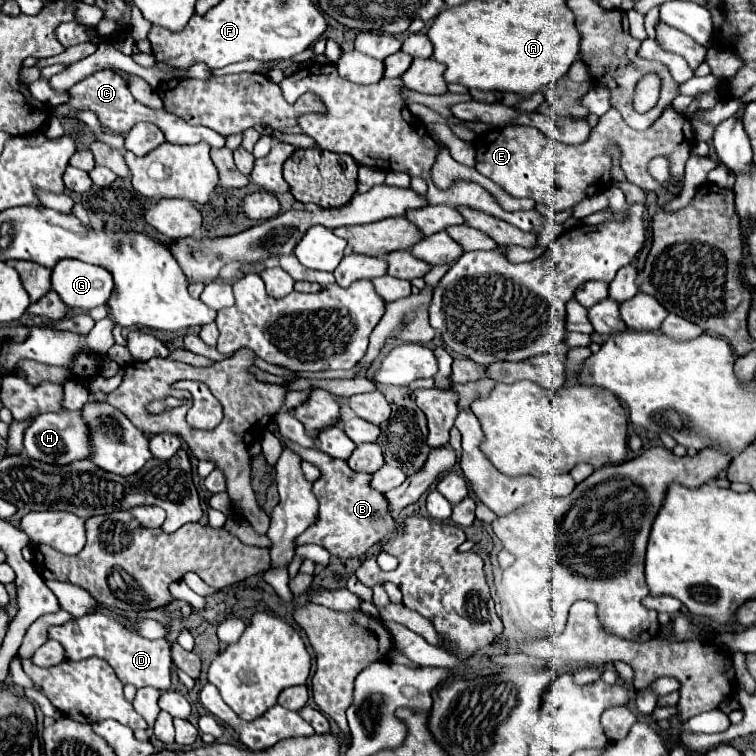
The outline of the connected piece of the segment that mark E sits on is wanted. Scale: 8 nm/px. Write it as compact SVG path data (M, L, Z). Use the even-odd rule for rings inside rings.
M611 108L605 116L599 118L599 124L593 128L589 140L583 144L565 146L561 142L547 138L543 132L531 126L507 126L503 130L493 130L475 138L473 144L477 148L475 168L483 176L497 182L515 198L531 198L559 212L573 208L585 196L607 190L611 186L609 146L617 146L621 150L621 168L625 170L627 178L645 192L657 192L663 188L647 172L647 164L655 156L667 156L671 162L673 182L681 182L685 162L689 160L691 146L695 144L695 134L691 130L689 120L677 114L673 108L667 108L659 116L659 120L643 132L629 128L623 116L615 108Z

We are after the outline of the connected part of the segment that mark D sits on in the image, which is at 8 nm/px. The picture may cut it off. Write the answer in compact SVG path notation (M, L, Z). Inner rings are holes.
M97 612L83 618L73 618L63 626L53 626L49 630L49 638L61 642L67 660L85 660L89 656L99 656L107 660L115 668L123 684L133 684L137 688L153 686L161 692L171 688L171 644L167 640L149 640L133 634L105 614Z

